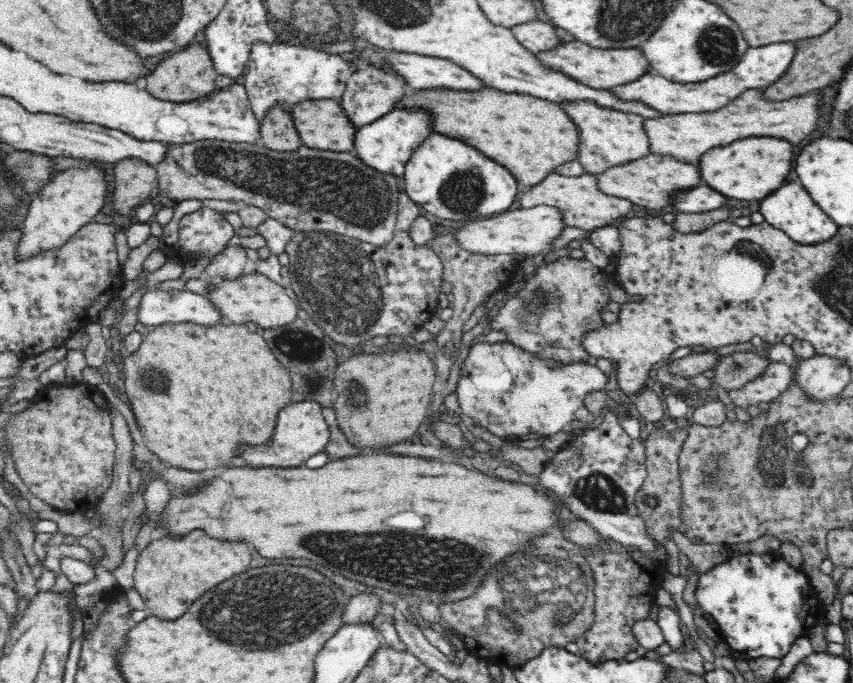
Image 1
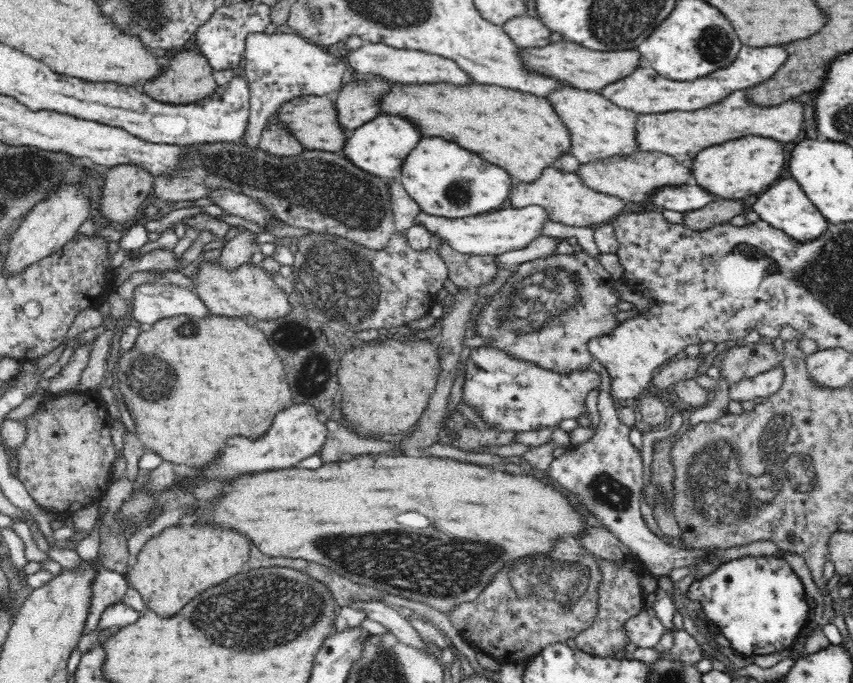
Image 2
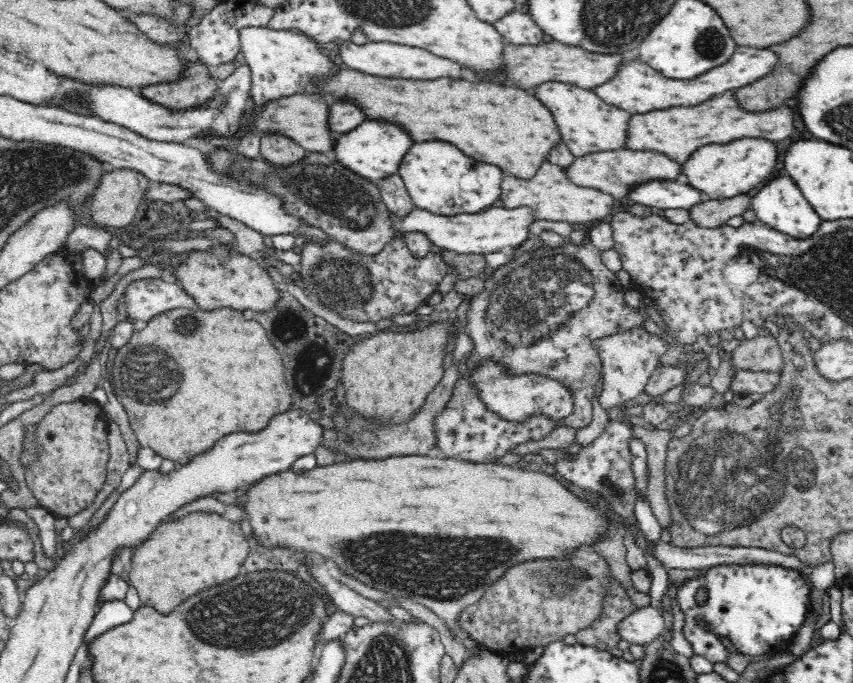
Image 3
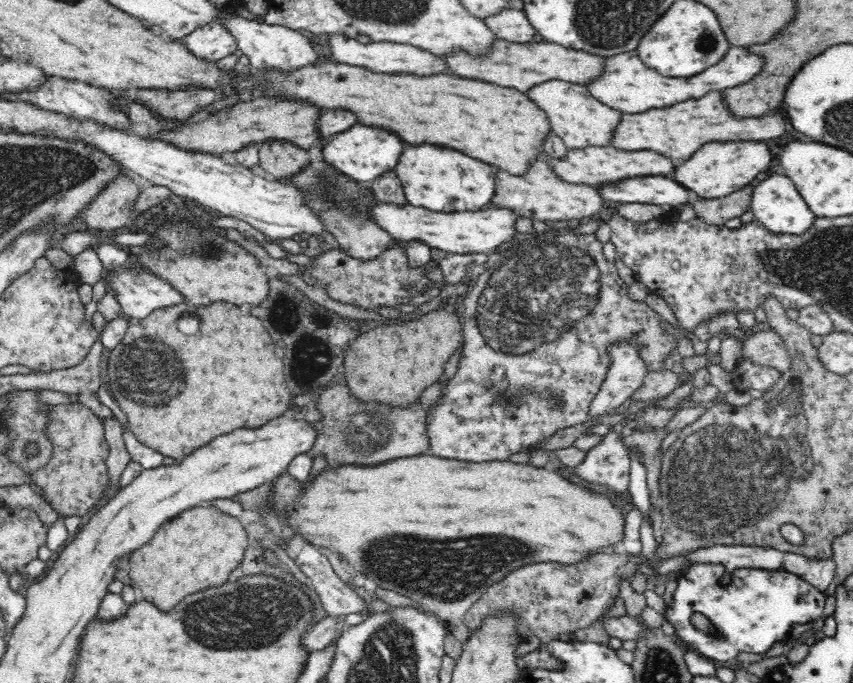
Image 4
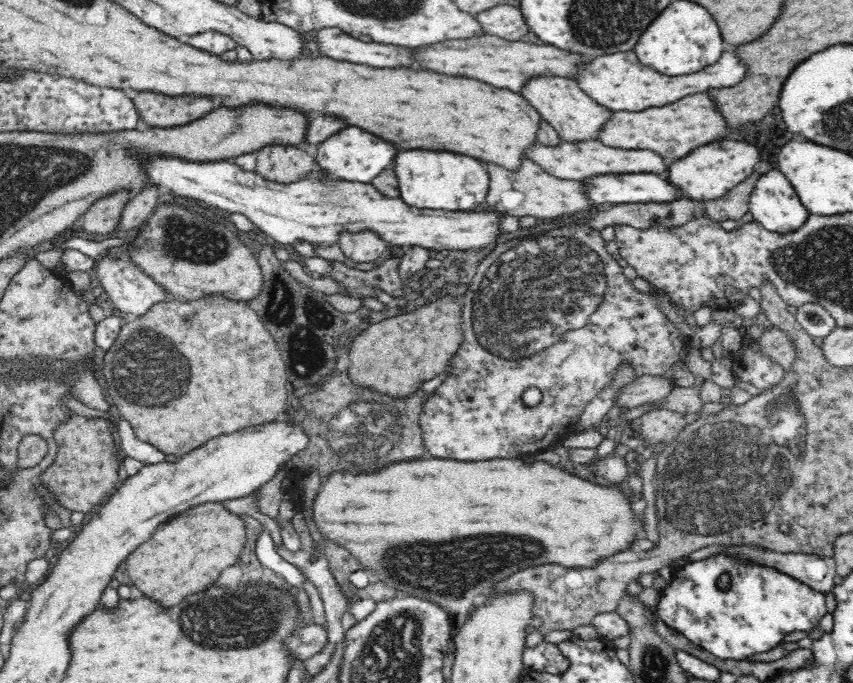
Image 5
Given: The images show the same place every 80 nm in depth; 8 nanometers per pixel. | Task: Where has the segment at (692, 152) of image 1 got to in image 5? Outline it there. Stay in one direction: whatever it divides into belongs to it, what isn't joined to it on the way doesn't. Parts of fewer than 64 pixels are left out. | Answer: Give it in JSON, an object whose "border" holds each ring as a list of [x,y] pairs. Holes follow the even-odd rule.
{"border":[[[688,94],[672,104],[649,107],[640,112],[612,111],[596,137],[605,146],[651,150],[664,158],[664,162],[672,162],[672,158],[680,158],[680,154],[688,154],[688,150],[724,134],[724,122],[720,122],[720,116],[712,110],[712,102],[708,102],[704,94]]]}

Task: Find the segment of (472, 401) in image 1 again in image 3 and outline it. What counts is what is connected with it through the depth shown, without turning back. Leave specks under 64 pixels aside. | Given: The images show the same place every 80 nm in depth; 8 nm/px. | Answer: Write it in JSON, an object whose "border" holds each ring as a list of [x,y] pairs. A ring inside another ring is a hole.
{"border":[[[488,362],[482,368],[478,368],[472,376],[472,381],[476,383],[478,395],[482,397],[486,407],[498,413],[502,418],[521,421],[526,415],[544,413],[552,419],[559,419],[568,416],[574,408],[570,393],[558,382],[545,376],[535,376],[535,374],[526,374],[526,376],[522,374],[522,376],[510,378],[495,362],[492,364]]]}

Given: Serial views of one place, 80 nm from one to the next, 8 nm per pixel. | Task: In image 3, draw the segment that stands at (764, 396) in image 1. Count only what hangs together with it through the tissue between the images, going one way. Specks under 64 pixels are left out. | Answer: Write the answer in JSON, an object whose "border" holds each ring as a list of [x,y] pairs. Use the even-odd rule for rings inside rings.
{"border":[[[752,369],[735,370],[732,378],[731,390],[734,394],[750,395],[752,393],[766,394],[774,390],[781,377],[774,371],[760,371]]]}

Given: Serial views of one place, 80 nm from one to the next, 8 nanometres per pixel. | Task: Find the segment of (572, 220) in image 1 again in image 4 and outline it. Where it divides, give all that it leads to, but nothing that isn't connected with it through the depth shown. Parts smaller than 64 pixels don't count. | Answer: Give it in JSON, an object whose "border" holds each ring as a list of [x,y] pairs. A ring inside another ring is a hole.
{"border":[[[532,160],[524,174],[513,175],[505,170],[496,170],[494,192],[490,199],[491,207],[505,209],[518,215],[518,218],[538,221],[585,221],[598,216],[604,208],[604,200],[599,197],[594,186],[582,183],[566,182],[558,178],[542,161]]]}

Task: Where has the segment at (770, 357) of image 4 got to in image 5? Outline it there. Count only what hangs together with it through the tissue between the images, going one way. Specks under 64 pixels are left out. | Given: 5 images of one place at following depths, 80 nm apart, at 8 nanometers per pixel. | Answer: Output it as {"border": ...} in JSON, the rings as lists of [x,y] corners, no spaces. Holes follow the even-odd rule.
{"border":[[[768,326],[757,340],[763,350],[785,369],[792,367],[799,354],[794,337],[788,331]]]}

